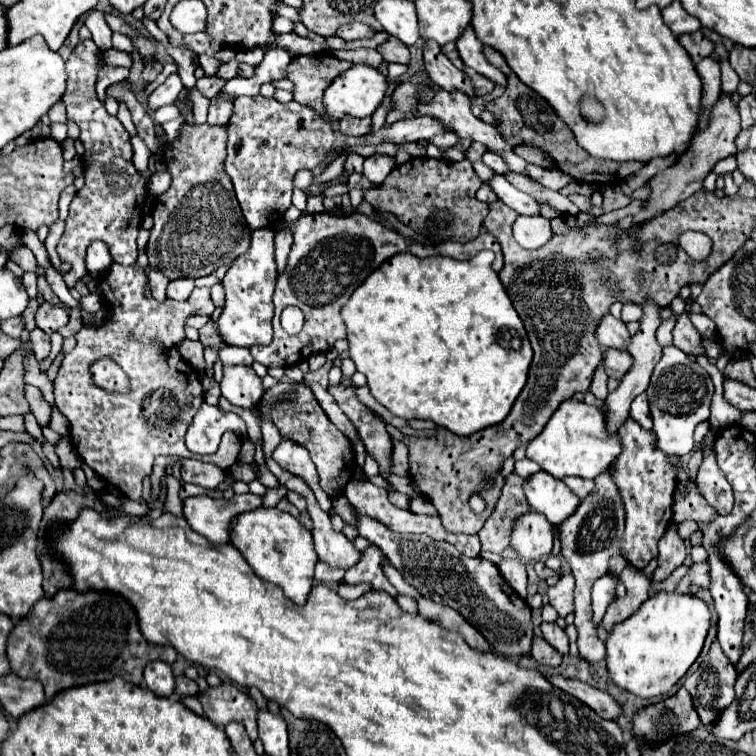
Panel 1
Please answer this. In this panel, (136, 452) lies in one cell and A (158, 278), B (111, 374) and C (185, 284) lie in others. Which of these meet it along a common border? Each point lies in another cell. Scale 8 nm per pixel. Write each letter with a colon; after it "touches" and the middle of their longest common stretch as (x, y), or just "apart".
A: touches (159, 300)
B: touches (121, 370)
C: touches (182, 300)

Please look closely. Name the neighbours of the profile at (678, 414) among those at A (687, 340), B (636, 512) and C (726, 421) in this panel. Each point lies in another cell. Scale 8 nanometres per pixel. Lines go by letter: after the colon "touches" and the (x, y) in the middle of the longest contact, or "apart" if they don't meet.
A: touches (681, 350)
B: touches (657, 446)
C: touches (713, 386)

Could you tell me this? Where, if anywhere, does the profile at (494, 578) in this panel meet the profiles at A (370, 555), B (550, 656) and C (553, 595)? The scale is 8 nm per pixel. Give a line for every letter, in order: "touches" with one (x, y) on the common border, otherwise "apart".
A: touches (380, 549)
B: touches (531, 644)
C: apart

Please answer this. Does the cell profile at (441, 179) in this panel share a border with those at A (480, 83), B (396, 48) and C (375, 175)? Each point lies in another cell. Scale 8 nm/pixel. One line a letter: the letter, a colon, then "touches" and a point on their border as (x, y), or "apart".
A: apart
B: apart
C: touches (385, 178)

